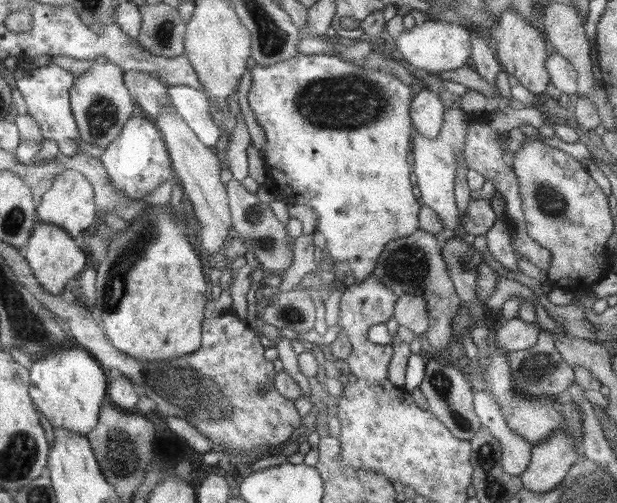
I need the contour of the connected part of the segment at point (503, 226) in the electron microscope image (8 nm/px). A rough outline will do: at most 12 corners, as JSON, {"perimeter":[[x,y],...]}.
{"perimeter":[[508,221],[485,233],[488,249],[508,273],[520,273]]}

